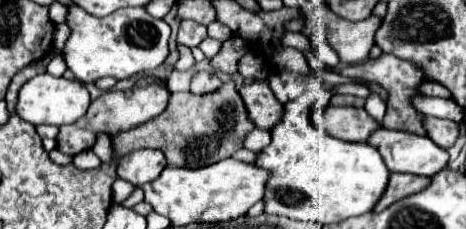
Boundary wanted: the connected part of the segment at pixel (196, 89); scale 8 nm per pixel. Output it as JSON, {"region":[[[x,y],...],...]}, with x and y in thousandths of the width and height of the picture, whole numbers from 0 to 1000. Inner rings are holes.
{"region":[[[429,314],[412,341],[412,384],[408,402],[416,410],[455,410],[459,393],[468,393],[468,376],[476,376],[476,349],[464,323],[446,323],[446,314]]]}

